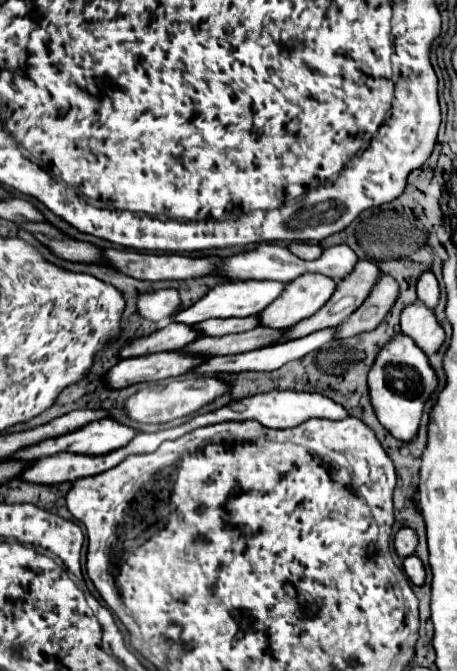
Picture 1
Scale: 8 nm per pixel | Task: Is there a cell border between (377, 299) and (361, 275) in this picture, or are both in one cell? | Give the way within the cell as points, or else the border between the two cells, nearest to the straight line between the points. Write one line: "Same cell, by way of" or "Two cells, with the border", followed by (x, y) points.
Two cells, with the border (335, 327), (338, 327), (338, 324), (341, 324), (356, 308), (359, 308), (359, 305), (363, 304), (366, 296), (368, 296), (381, 275)

